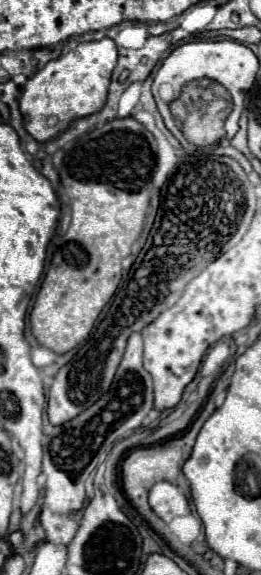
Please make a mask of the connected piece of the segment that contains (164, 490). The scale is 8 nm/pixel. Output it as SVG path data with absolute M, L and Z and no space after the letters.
M160 481L154 483L148 491L148 503L152 507L152 511L164 521L170 523L172 517L178 515L188 515L190 513L190 505L186 495L172 483Z

